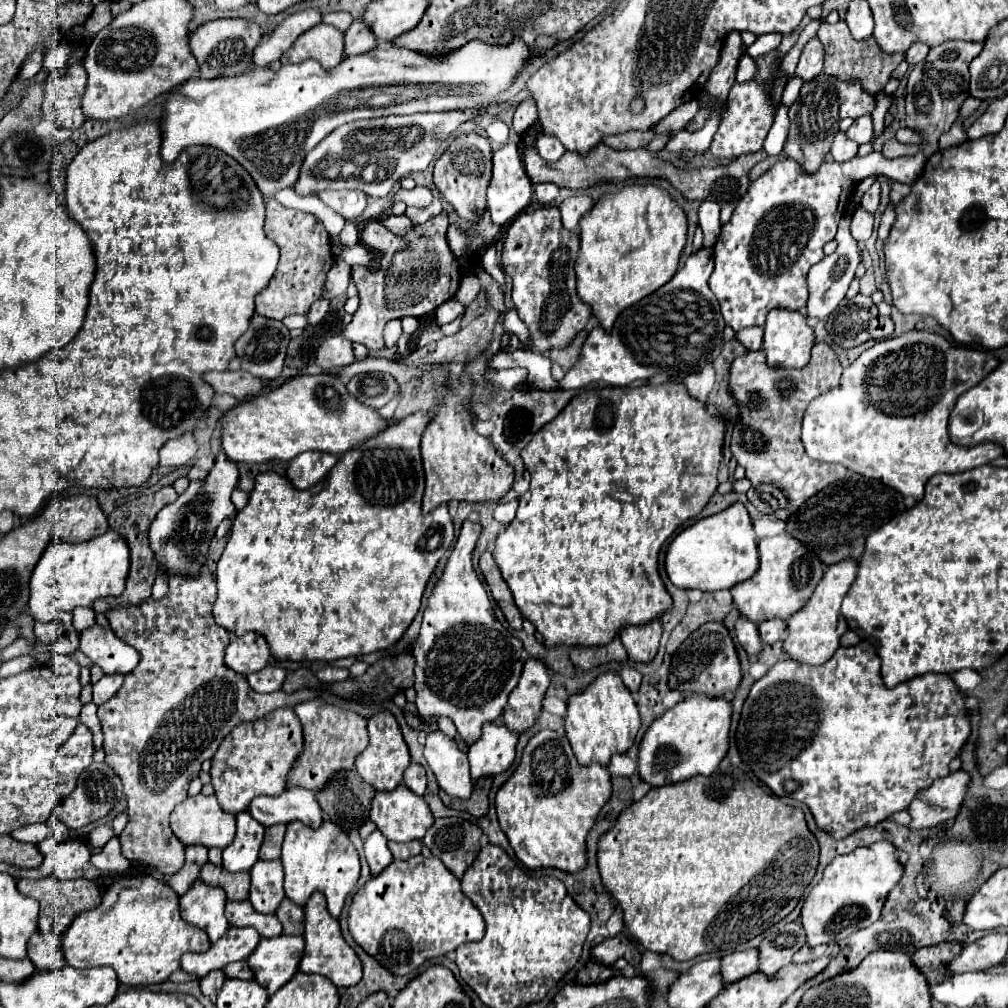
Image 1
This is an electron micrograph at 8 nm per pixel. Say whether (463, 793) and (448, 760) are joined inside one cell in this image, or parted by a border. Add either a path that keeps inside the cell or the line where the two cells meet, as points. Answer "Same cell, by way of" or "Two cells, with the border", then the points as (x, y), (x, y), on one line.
Same cell, by way of (449, 778)

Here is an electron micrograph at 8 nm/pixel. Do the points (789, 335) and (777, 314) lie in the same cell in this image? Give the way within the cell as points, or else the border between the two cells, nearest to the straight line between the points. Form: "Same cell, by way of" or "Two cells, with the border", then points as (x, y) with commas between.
Same cell, by way of (788, 323)

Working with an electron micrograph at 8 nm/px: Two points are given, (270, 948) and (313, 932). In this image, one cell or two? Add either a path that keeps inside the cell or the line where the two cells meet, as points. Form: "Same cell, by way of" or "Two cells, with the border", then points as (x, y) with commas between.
Two cells, with the border (299, 972), (298, 965), (300, 964), (302, 955), (304, 954), (305, 947), (305, 941), (303, 936)

